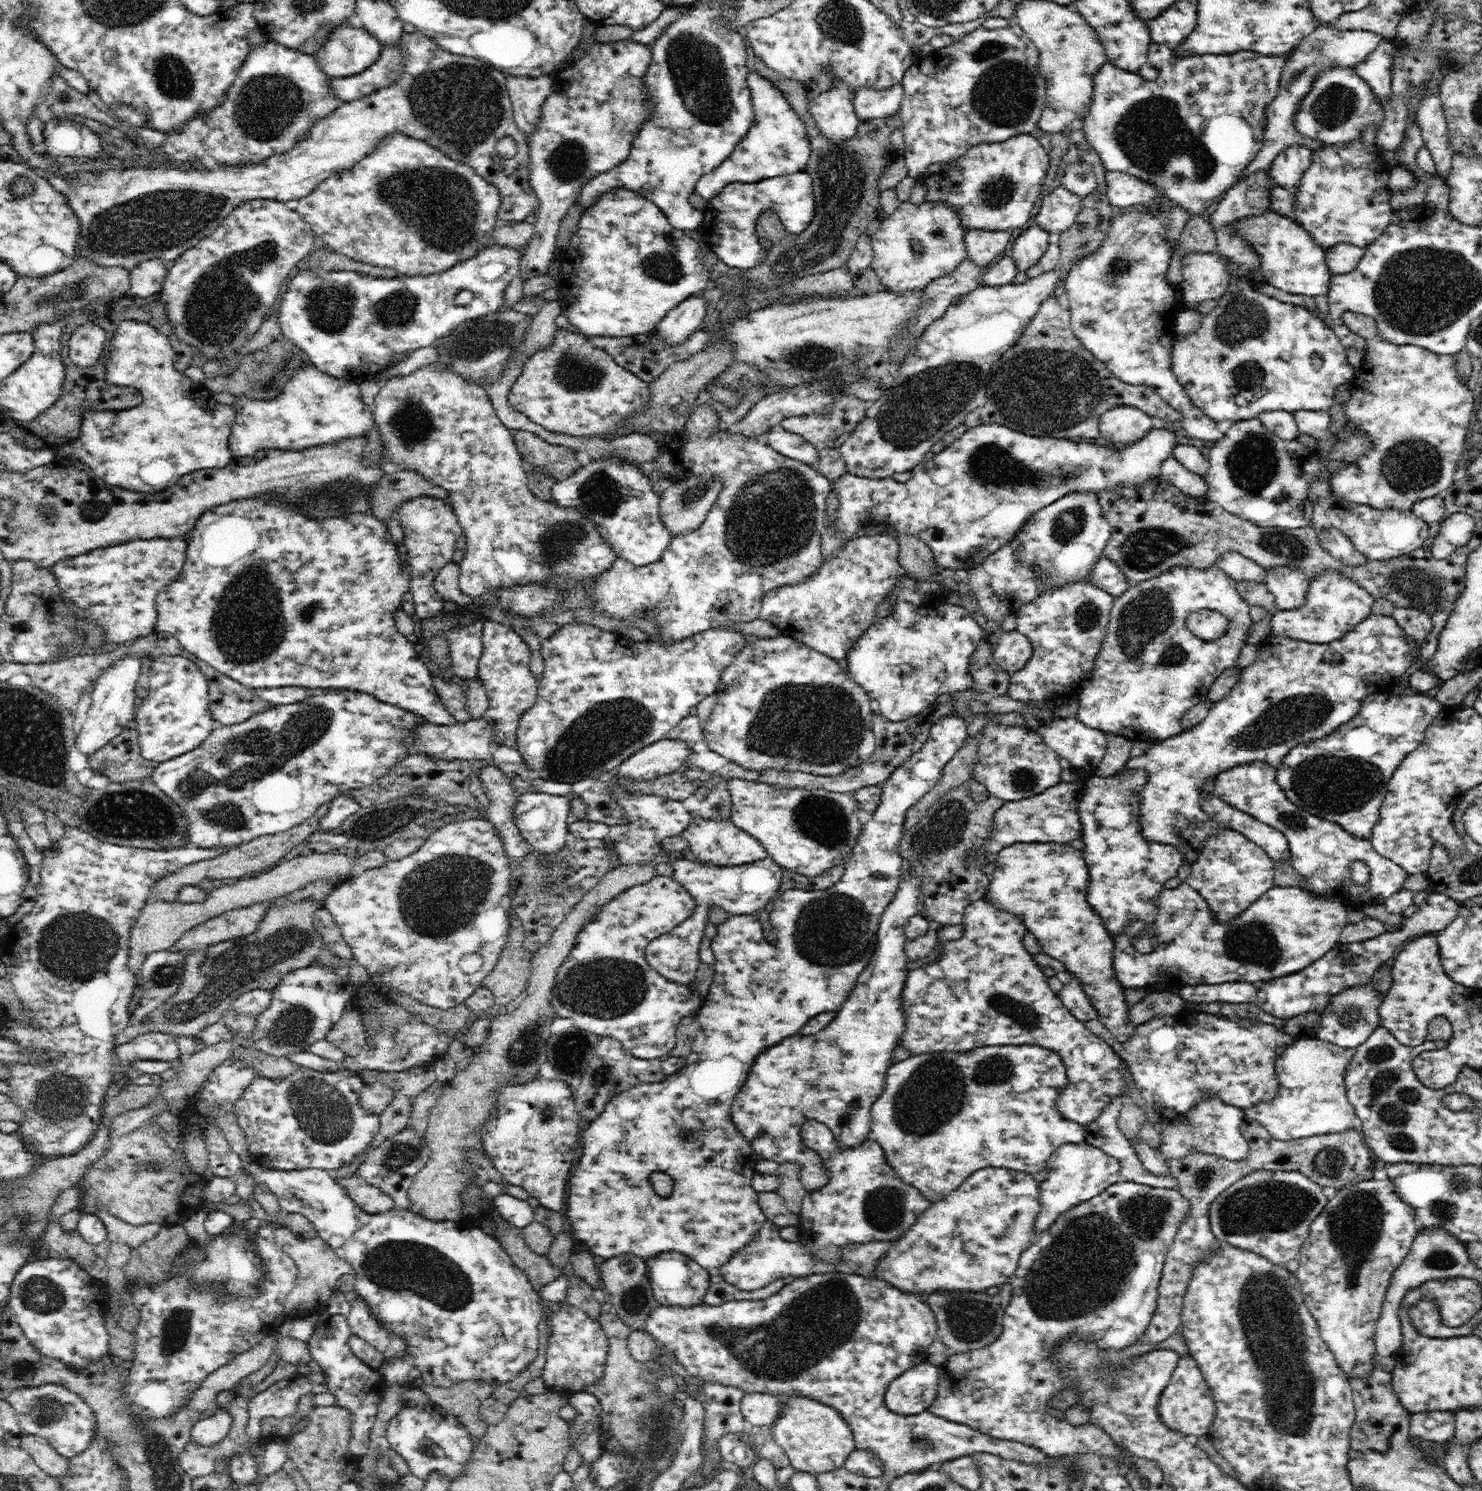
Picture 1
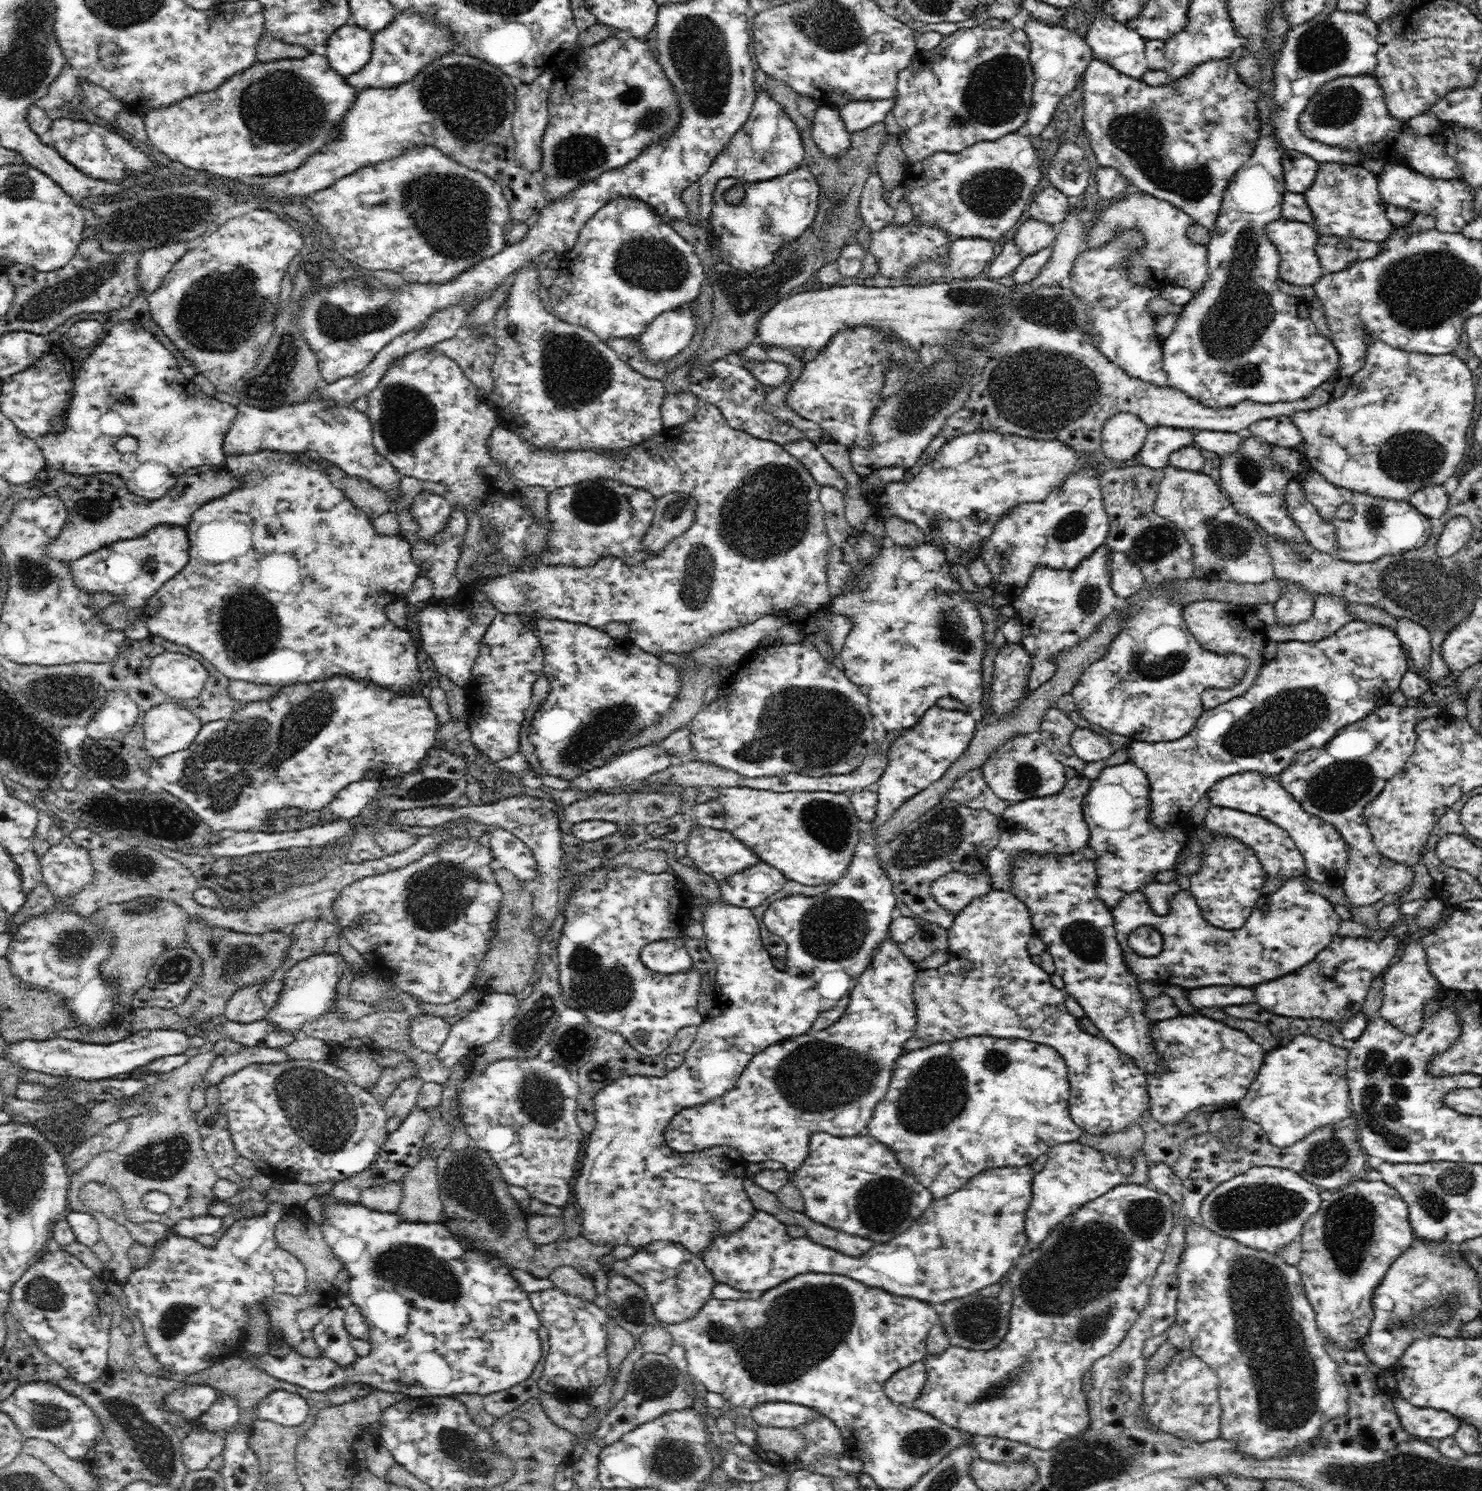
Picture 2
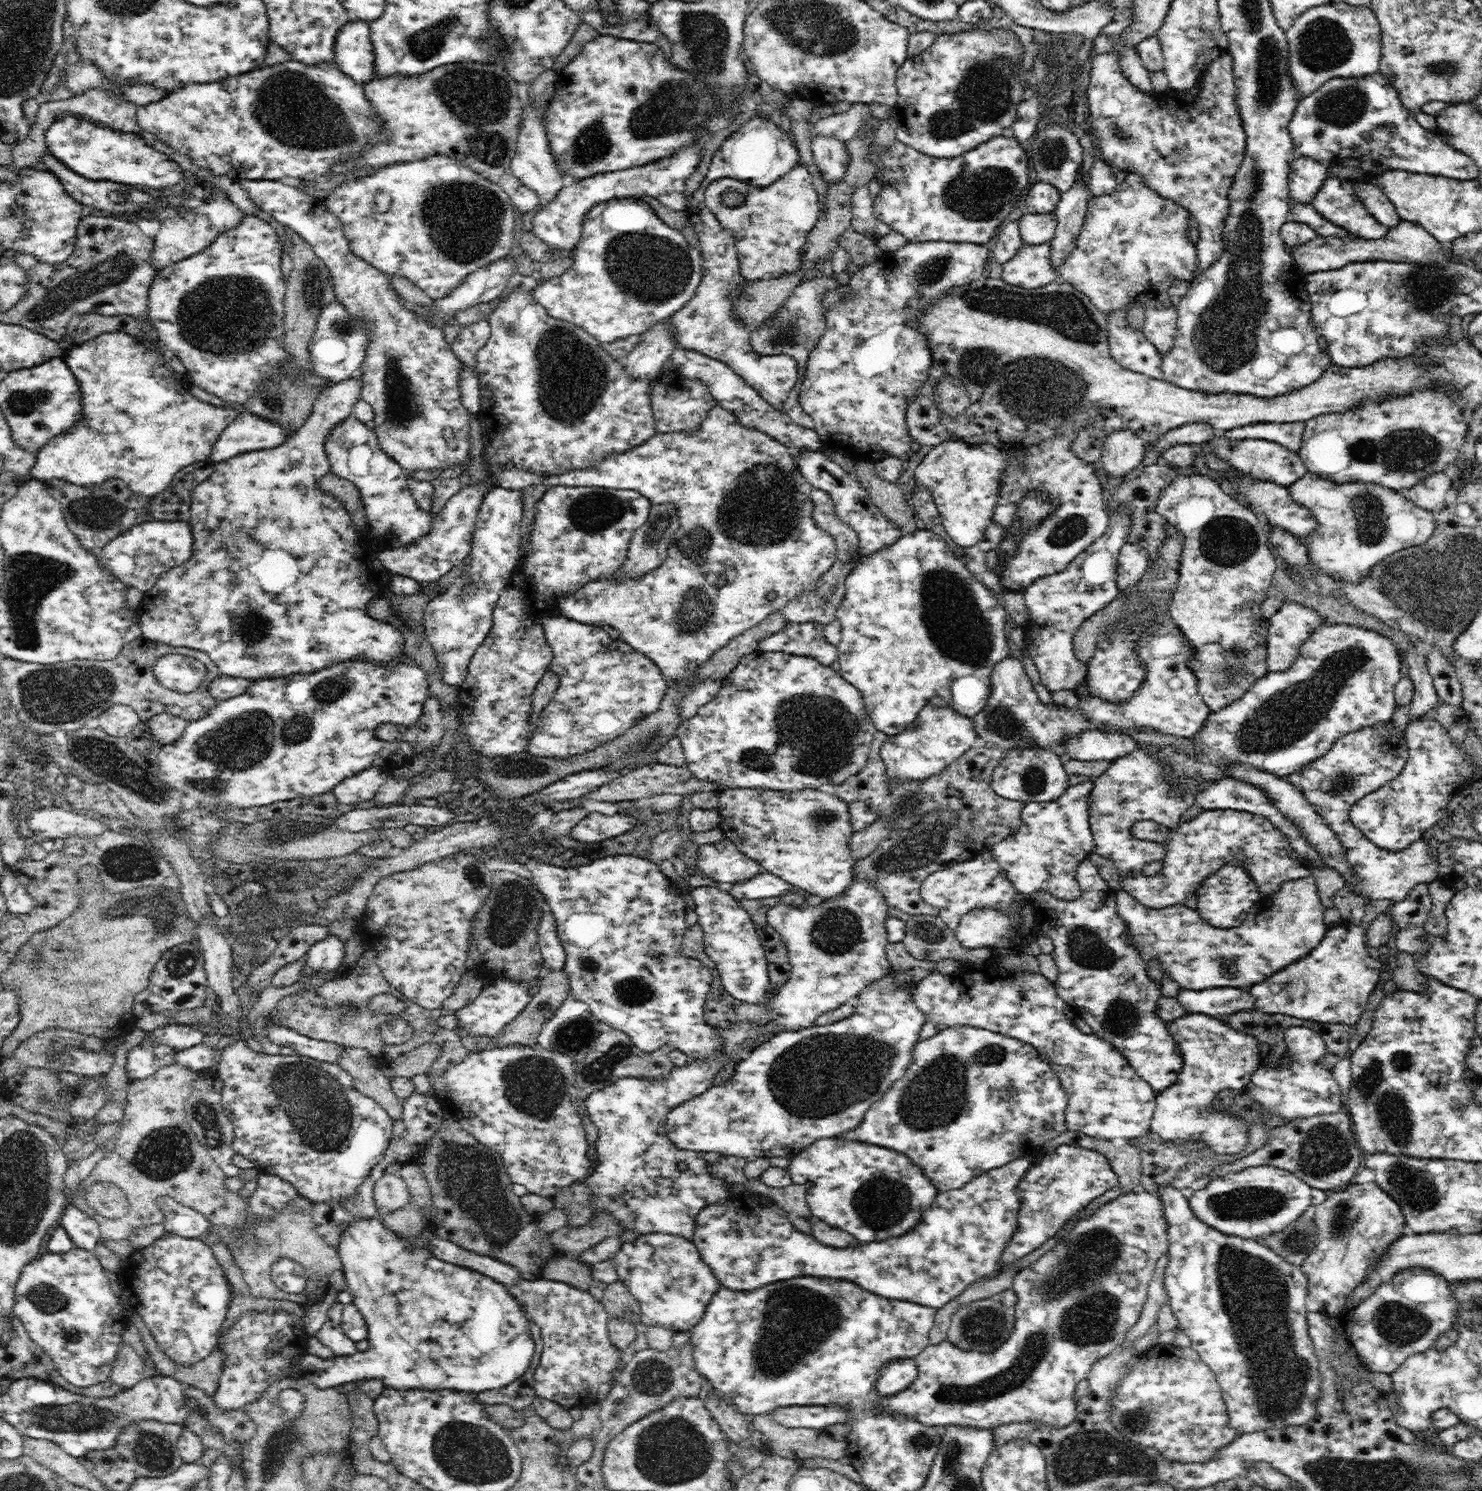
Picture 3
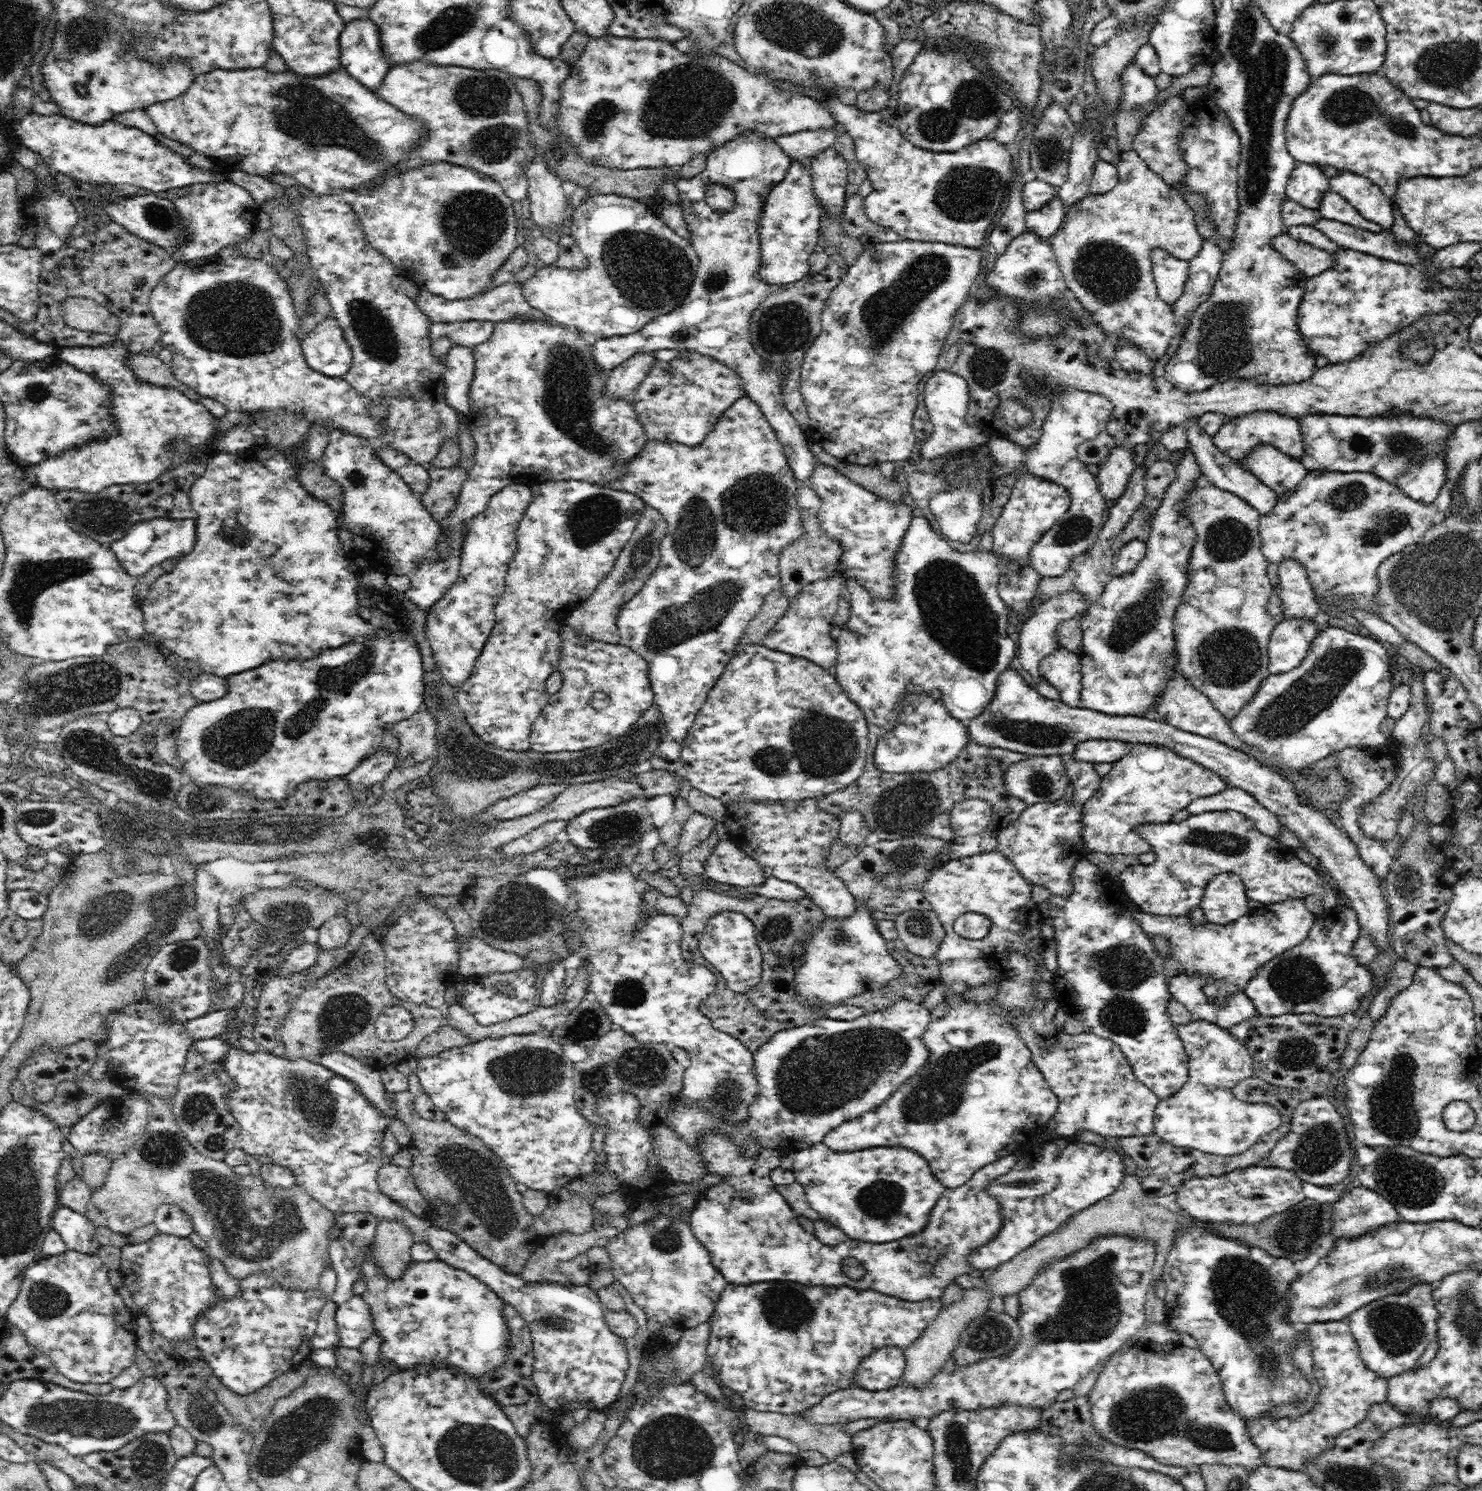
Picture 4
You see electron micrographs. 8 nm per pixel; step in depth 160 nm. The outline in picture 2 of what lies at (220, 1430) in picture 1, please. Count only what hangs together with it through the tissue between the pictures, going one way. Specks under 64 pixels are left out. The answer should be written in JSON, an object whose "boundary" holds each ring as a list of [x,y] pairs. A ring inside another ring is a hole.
{"boundary":[[[220,1391],[214,1404],[198,1418],[198,1425],[204,1430],[220,1433],[220,1430],[234,1428],[240,1417],[239,1404],[235,1398]]]}

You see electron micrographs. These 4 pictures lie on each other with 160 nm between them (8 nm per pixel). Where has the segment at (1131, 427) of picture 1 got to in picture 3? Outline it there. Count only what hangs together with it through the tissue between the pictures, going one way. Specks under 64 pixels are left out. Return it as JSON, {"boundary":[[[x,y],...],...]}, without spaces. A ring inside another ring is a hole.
{"boundary":[[[1120,429],[1117,431],[1112,431],[1106,437],[1104,446],[1101,450],[1101,462],[1102,462],[1102,472],[1108,476],[1120,476],[1128,474],[1130,471],[1134,470],[1138,465],[1141,466],[1142,460],[1145,457],[1144,447],[1145,442],[1138,436],[1132,429]]]}

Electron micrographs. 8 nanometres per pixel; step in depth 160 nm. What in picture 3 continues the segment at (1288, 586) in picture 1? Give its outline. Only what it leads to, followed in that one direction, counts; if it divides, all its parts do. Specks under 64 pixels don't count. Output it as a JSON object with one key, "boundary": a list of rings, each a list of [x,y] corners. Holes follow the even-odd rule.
{"boundary":[[[1284,602],[1269,618],[1267,632],[1267,669],[1283,671],[1296,660],[1301,644],[1322,624],[1312,607],[1298,602]]]}

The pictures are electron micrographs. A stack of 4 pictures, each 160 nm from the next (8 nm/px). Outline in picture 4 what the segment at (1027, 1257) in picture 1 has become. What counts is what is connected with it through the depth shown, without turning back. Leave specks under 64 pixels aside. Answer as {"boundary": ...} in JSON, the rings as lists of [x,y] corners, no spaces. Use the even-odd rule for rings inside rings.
{"boundary":[[[1102,1236],[1102,1238],[1096,1238],[1092,1240],[1092,1244],[1088,1244],[1082,1250],[1078,1250],[1076,1254],[1072,1254],[1070,1258],[1064,1258],[1058,1262],[1050,1264],[1048,1267],[1041,1268],[1039,1273],[1036,1274],[1036,1278],[1032,1280],[1032,1284],[1028,1288],[1024,1288],[1022,1292],[1019,1293],[1020,1301],[1020,1314],[1017,1321],[1019,1327],[1021,1328],[1020,1340],[1016,1343],[1014,1350],[1006,1356],[1000,1356],[1000,1358],[990,1358],[988,1360],[980,1360],[980,1362],[974,1362],[972,1365],[956,1367],[955,1361],[953,1358],[950,1358],[946,1364],[938,1371],[938,1374],[935,1374],[923,1387],[916,1387],[912,1385],[906,1385],[902,1383],[901,1385],[896,1385],[894,1388],[888,1390],[879,1390],[879,1391],[869,1391],[863,1389],[862,1387],[850,1387],[842,1388],[824,1396],[822,1401],[820,1401],[816,1406],[805,1410],[803,1413],[800,1413],[800,1416],[805,1416],[808,1420],[815,1422],[816,1424],[845,1424],[852,1422],[853,1420],[858,1420],[859,1418],[878,1418],[885,1422],[885,1418],[895,1419],[895,1420],[918,1420],[918,1418],[934,1418],[938,1416],[940,1412],[948,1410],[948,1408],[955,1408],[956,1410],[986,1410],[990,1406],[1002,1406],[1002,1404],[1013,1404],[1014,1406],[1029,1406],[1030,1408],[1039,1408],[1040,1410],[1046,1410],[1050,1408],[1054,1402],[1056,1402],[1056,1396],[1062,1392],[1062,1390],[1068,1390],[1068,1388],[1073,1389],[1078,1382],[1082,1379],[1086,1379],[1090,1371],[1098,1365],[1098,1362],[1106,1361],[1110,1356],[1116,1354],[1120,1351],[1121,1348],[1129,1345],[1135,1340],[1148,1340],[1153,1338],[1158,1338],[1162,1342],[1176,1342],[1179,1340],[1179,1334],[1175,1333],[1172,1330],[1162,1331],[1159,1326],[1152,1327],[1152,1324],[1147,1324],[1146,1315],[1145,1315],[1145,1302],[1146,1297],[1148,1296],[1148,1290],[1153,1287],[1154,1276],[1153,1276],[1153,1266],[1155,1263],[1156,1257],[1156,1248],[1155,1243],[1150,1240],[1143,1240],[1142,1238],[1132,1238],[1129,1236]]]}

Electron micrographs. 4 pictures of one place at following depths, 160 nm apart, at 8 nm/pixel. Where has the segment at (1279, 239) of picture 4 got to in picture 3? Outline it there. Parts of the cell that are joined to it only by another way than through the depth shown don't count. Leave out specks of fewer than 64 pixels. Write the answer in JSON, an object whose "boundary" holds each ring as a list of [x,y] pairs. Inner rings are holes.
{"boundary":[[[1401,219],[1396,226],[1389,228],[1387,234],[1382,238],[1365,239],[1362,237],[1338,237],[1318,235],[1310,242],[1291,248],[1285,244],[1284,248],[1292,255],[1295,265],[1302,269],[1304,274],[1312,274],[1319,271],[1339,270],[1352,262],[1363,261],[1387,261],[1387,262],[1408,262],[1428,266],[1446,266],[1446,256],[1440,241],[1436,240],[1428,229],[1418,223]]]}

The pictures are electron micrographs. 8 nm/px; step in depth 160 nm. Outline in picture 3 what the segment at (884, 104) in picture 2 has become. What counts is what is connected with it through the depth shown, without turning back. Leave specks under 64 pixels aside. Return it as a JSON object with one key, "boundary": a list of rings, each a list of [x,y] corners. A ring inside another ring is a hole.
{"boundary":[[[863,102],[853,103],[846,112],[840,114],[833,113],[828,118],[820,118],[814,124],[810,138],[818,135],[828,135],[828,137],[834,137],[848,143],[859,133],[860,126],[870,119],[870,112],[872,112],[870,104]]]}

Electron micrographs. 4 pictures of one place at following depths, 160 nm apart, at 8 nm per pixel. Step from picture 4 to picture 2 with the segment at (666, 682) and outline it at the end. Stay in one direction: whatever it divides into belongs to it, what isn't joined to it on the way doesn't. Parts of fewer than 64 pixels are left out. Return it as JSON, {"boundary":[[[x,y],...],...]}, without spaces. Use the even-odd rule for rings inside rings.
{"boundary":[[[701,402],[698,410],[693,414],[690,421],[675,427],[663,427],[663,430],[652,436],[650,440],[640,442],[626,449],[626,456],[619,458],[615,451],[609,450],[608,454],[600,454],[596,449],[584,450],[565,450],[552,451],[552,449],[536,449],[532,447],[524,437],[514,433],[507,428],[496,426],[490,434],[490,438],[486,440],[488,443],[488,451],[492,455],[494,461],[498,461],[506,475],[512,477],[518,488],[526,488],[533,486],[542,486],[546,492],[562,488],[563,486],[572,486],[585,480],[594,480],[599,478],[608,478],[613,481],[624,483],[652,493],[654,498],[660,498],[669,492],[685,492],[696,497],[698,506],[694,512],[694,522],[692,526],[684,532],[679,538],[674,538],[670,541],[657,555],[649,556],[645,561],[628,566],[622,559],[616,557],[605,556],[594,566],[554,566],[546,564],[538,564],[533,569],[517,569],[507,575],[498,575],[497,577],[478,578],[474,581],[478,590],[483,590],[486,593],[487,599],[495,606],[497,612],[504,614],[525,615],[524,612],[531,614],[532,618],[557,618],[568,622],[582,623],[592,628],[603,629],[605,624],[609,622],[624,622],[630,628],[629,636],[634,641],[636,646],[646,651],[660,656],[662,653],[686,653],[690,654],[696,647],[701,647],[709,638],[718,636],[718,634],[727,630],[752,624],[759,618],[766,615],[778,614],[788,609],[789,606],[804,603],[810,610],[816,610],[824,604],[830,604],[833,599],[829,593],[829,584],[827,579],[827,554],[831,545],[830,537],[828,537],[827,528],[824,522],[824,509],[819,501],[821,486],[814,480],[812,473],[800,462],[796,457],[792,456],[783,445],[777,442],[772,442],[770,439],[762,440],[756,438],[747,432],[732,428],[728,421],[724,418],[721,410],[710,403]]]}

